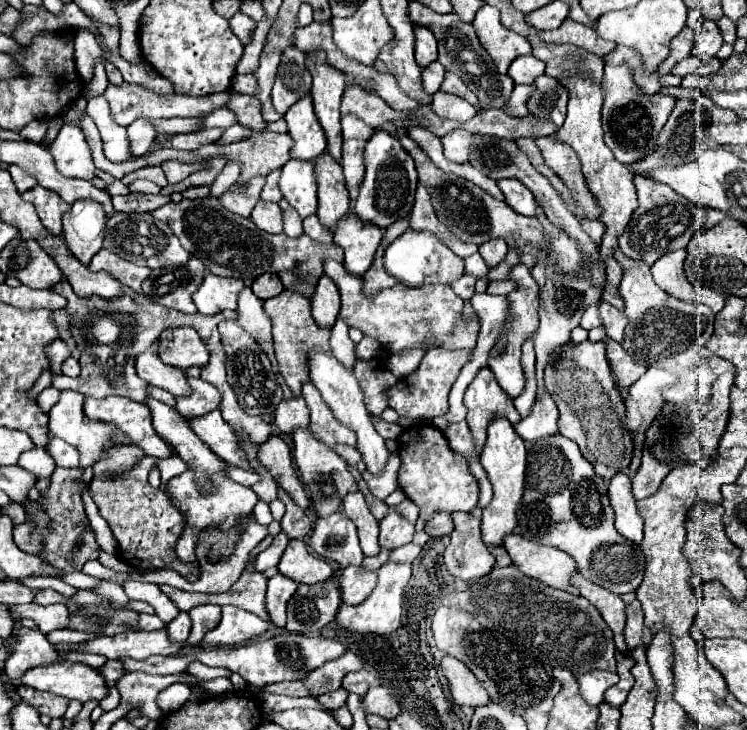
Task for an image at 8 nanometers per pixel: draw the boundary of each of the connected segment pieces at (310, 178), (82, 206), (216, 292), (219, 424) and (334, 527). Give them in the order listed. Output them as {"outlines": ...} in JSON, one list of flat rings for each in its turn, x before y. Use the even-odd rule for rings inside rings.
{"outlines":[[[290,159,280,173,278,187,288,199,288,203,300,213,302,219,310,217,318,209,316,201,316,179,314,179,314,163]],[[90,199,76,201,68,213,64,213,64,241,68,251,84,265,92,261,92,255,96,255,102,249,102,239,104,239,104,227,106,227,106,213,100,203,94,203]],[[206,273,202,285,194,293,194,303,198,307,198,313,202,315,214,315,224,309,236,309,238,293,244,289,244,281,236,277,218,277,212,273]],[[214,409,212,413,192,419,190,421,192,431,226,463,234,467,242,467,246,471,254,471,248,463,246,451,240,447,240,439,236,437,234,429,222,419,220,411]],[[336,511,326,519,318,519,308,545,316,555,336,561,340,569,360,565,364,559,356,525,342,511]]]}

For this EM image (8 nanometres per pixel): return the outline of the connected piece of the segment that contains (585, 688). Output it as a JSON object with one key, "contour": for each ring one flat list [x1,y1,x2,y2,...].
{"contour":[[590,671,584,675,576,675,580,683,580,695,588,705,600,705,604,701,604,693,608,687,616,685,618,675,610,671]]}

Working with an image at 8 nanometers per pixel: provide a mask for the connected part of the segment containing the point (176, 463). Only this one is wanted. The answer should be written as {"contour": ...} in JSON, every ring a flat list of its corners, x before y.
{"contour":[[157,459,157,467,160,470,162,487,165,487,172,477,180,475,188,469,188,465,182,459,165,459,163,461]]}

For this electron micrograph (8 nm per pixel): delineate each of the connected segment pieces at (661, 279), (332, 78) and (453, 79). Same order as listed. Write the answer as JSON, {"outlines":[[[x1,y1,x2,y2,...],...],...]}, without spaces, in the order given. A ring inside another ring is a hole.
{"outlines":[[[678,249,672,253,666,253,652,265,652,275,654,281,664,289,668,295,690,301,690,303,704,303,708,305,714,313,718,313,724,307,726,295,720,295,710,289,698,289,694,287,686,275,684,275,684,259,686,259,686,249]],[[312,51,306,55,308,71,312,75,312,99,314,111,328,137,328,153,340,161,342,135,340,135,340,101,346,89,346,77,342,71,324,63,324,51]],[[446,73,444,75,444,83,442,83,442,87,440,87,442,91,446,91,446,93,454,93,454,95,458,95,458,97,462,97,462,99,466,99,468,103,472,103,476,109,480,109,480,105,478,105,478,99,476,99,476,95,462,83,462,79,460,77,456,77,454,73]]]}

